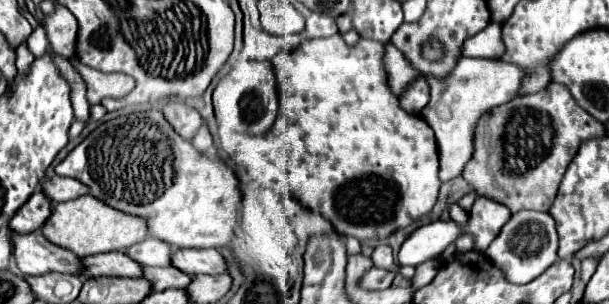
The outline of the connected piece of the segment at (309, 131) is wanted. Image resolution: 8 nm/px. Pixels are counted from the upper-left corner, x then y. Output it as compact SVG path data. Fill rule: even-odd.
M332 35L328 39L308 39L296 51L276 55L272 59L272 65L276 69L276 77L278 77L278 83L280 83L278 119L272 125L272 129L268 131L268 135L260 135L260 137L240 135L238 137L238 149L236 149L236 157L240 161L240 165L248 171L248 175L264 173L262 169L266 167L266 159L270 159L270 163L276 165L280 169L280 173L286 175L290 195L296 201L300 201L308 209L318 211L324 219L328 219L332 223L332 227L336 227L336 231L340 235L352 235L358 241L364 241L364 239L386 239L396 229L408 227L410 223L414 223L416 219L420 219L422 215L432 211L432 207L436 203L436 197L438 197L438 189L440 189L438 149L436 149L434 131L430 129L430 125L424 119L420 119L420 115L412 115L412 113L408 113L408 111L404 111L400 107L398 97L388 87L388 77L386 77L386 71L384 71L384 65L382 65L382 57L384 57L384 43L370 41L370 39L360 39L354 47L350 47L350 45L344 43L342 35Z

